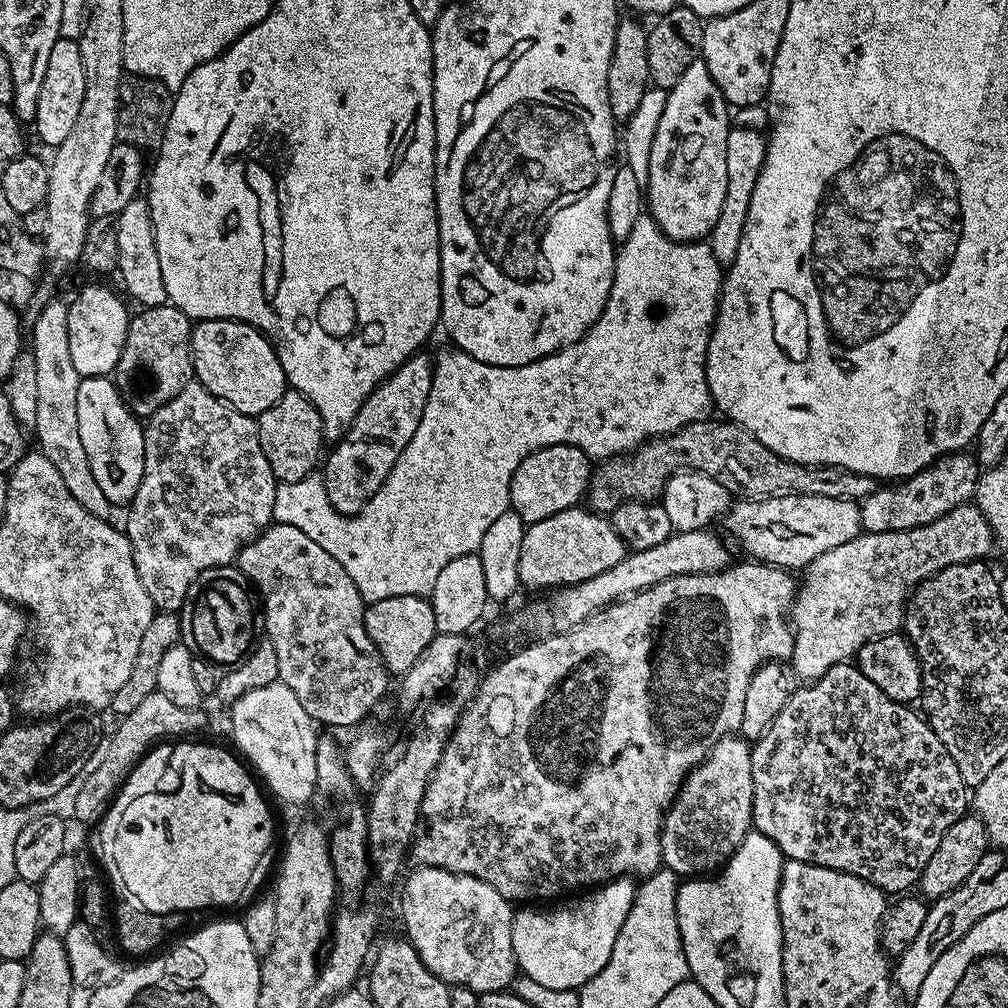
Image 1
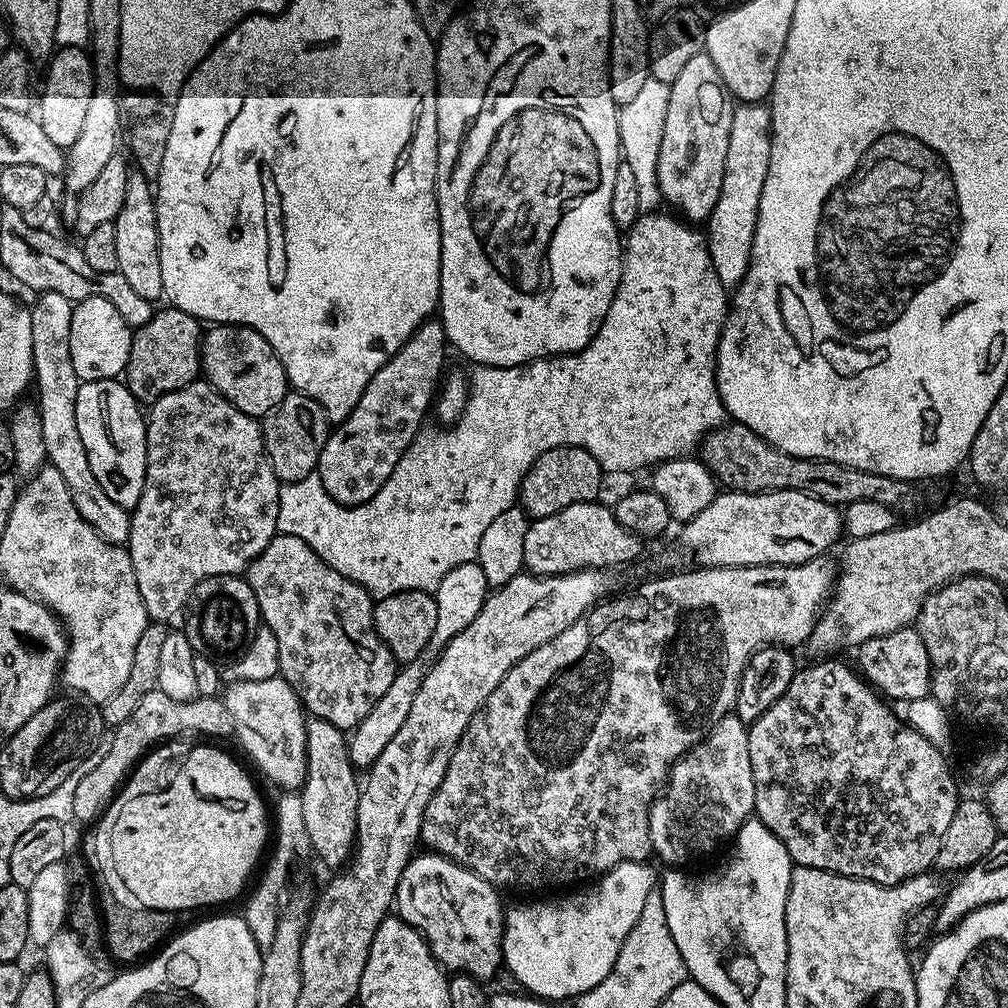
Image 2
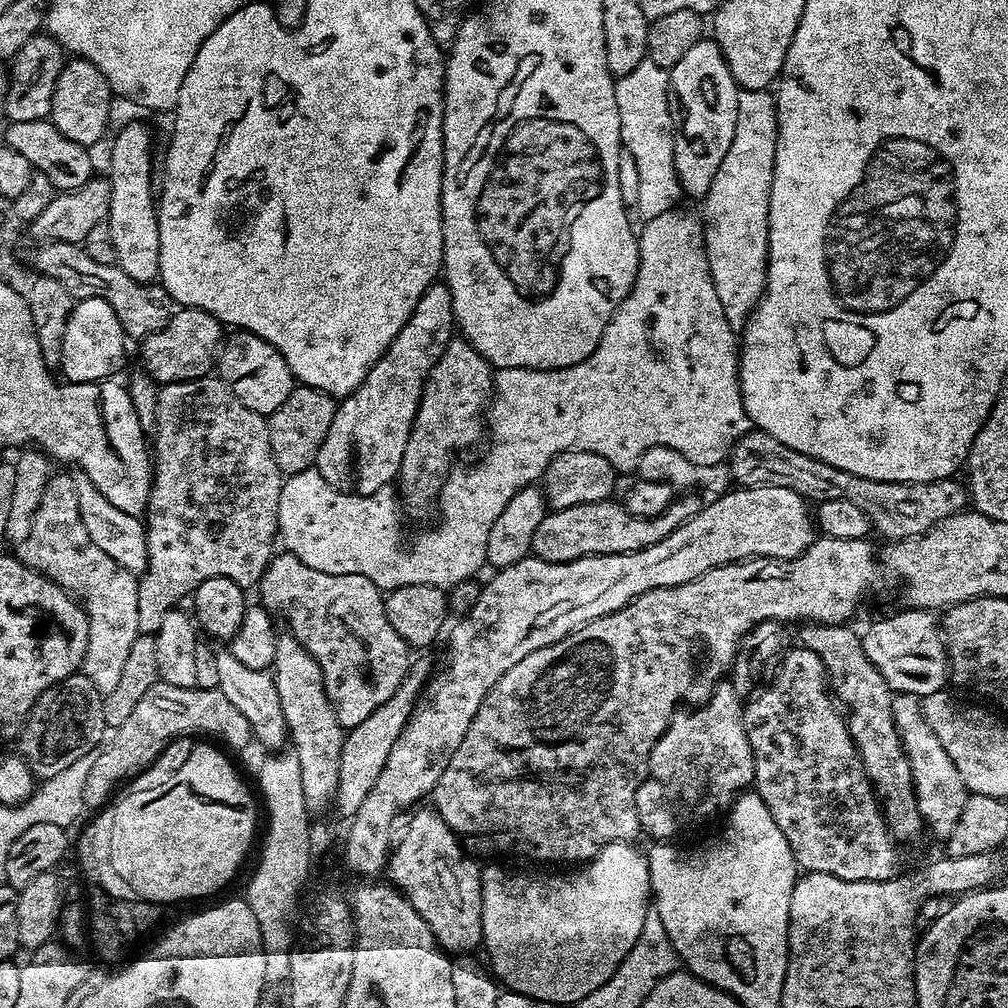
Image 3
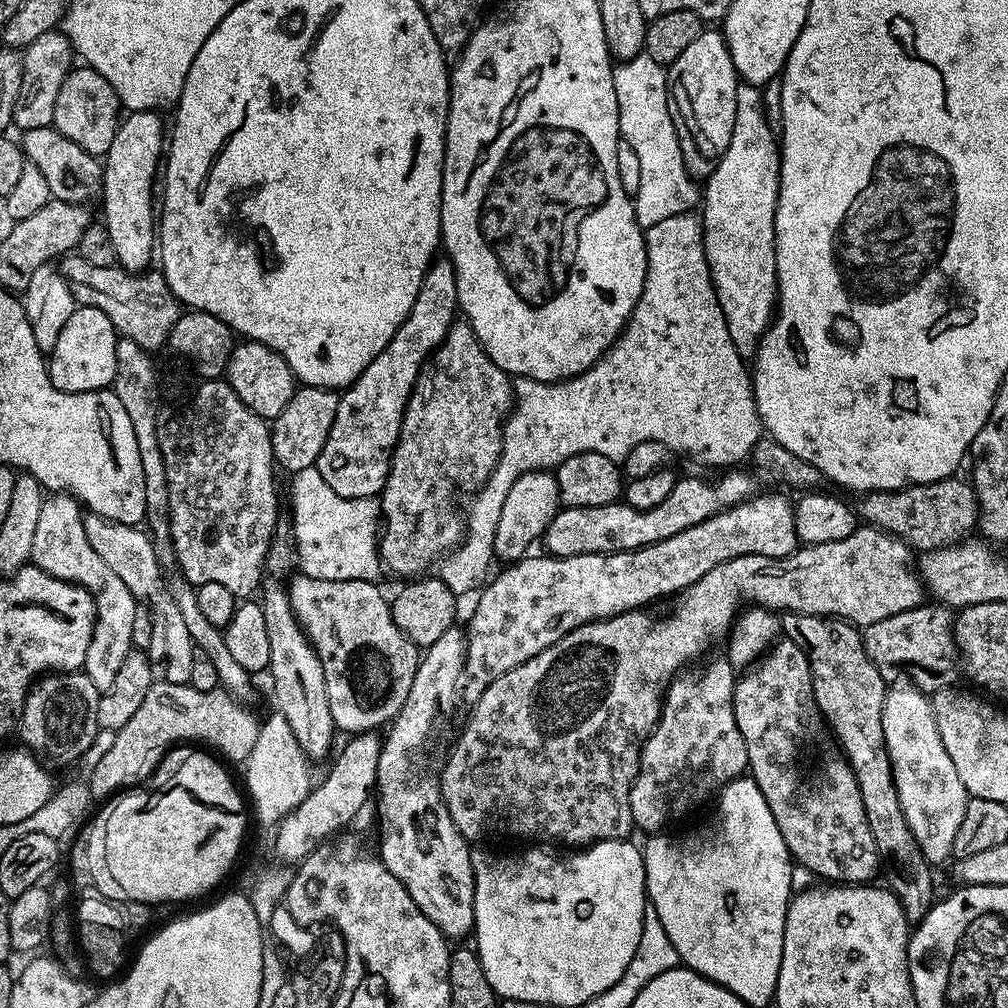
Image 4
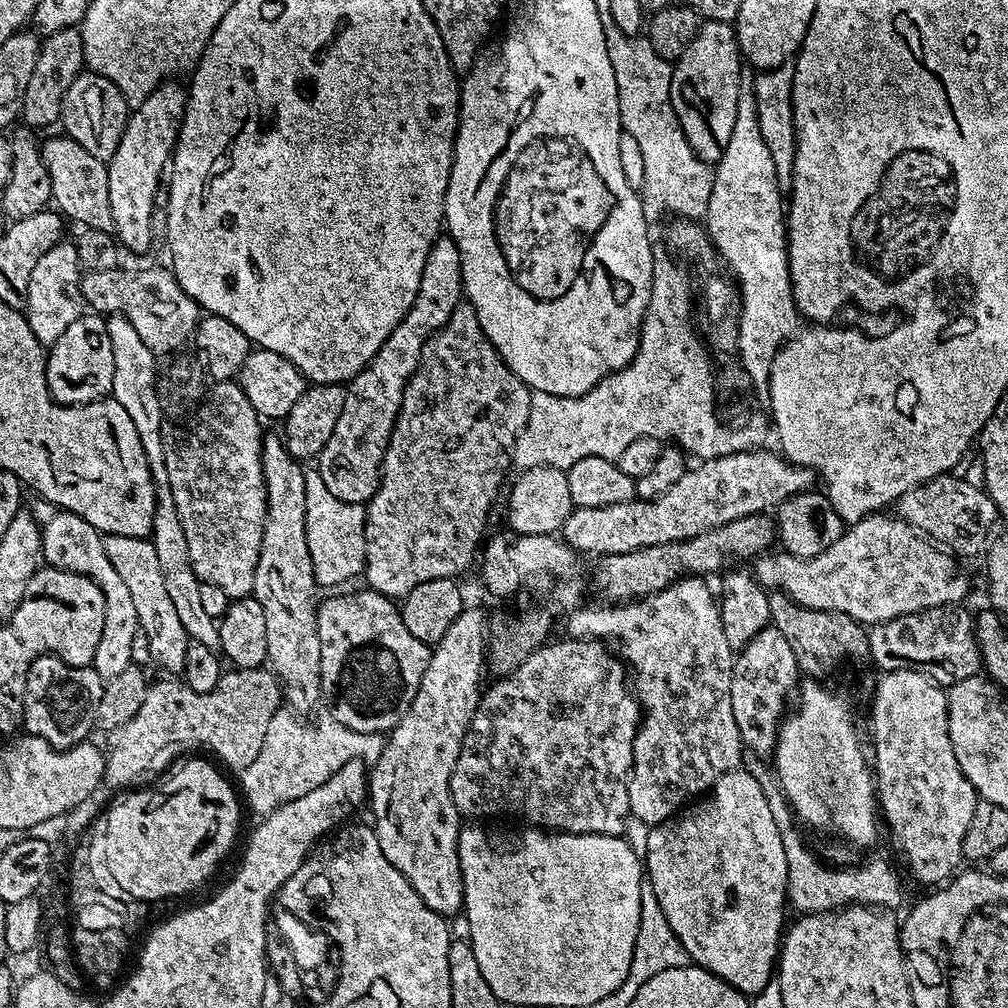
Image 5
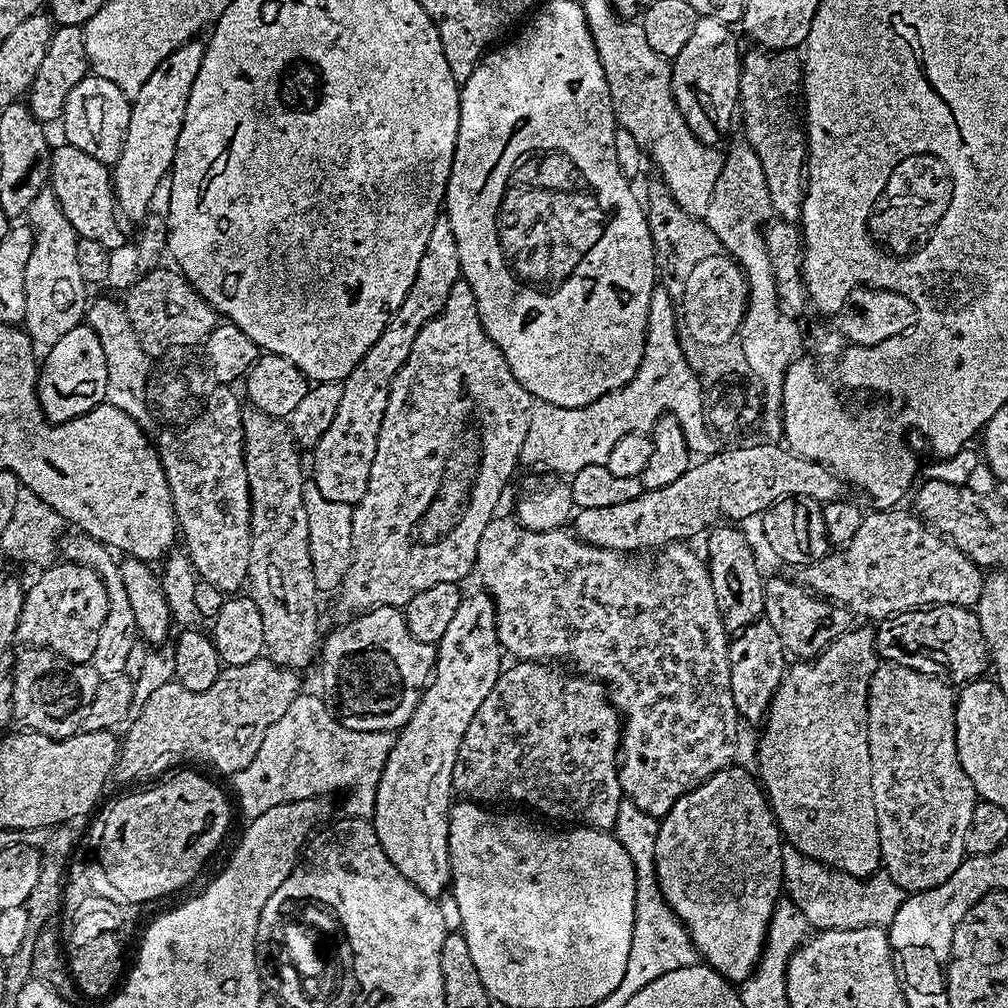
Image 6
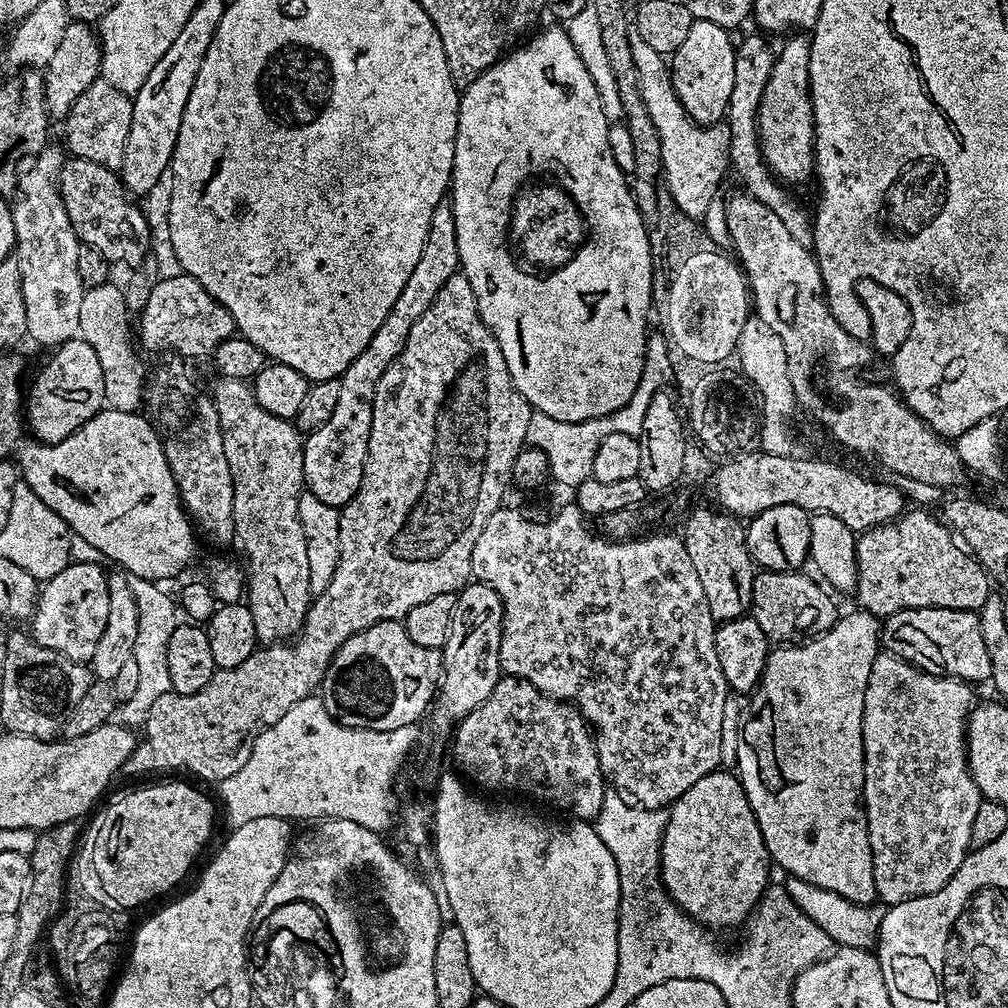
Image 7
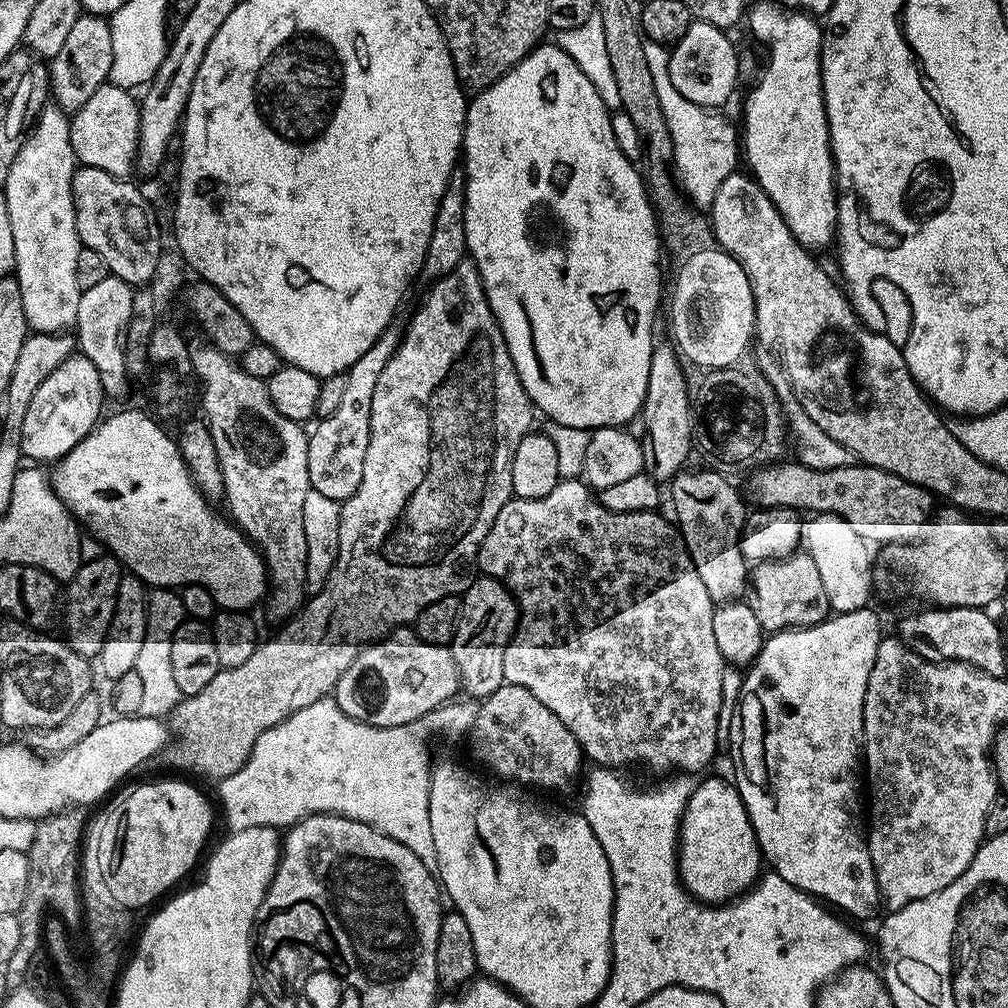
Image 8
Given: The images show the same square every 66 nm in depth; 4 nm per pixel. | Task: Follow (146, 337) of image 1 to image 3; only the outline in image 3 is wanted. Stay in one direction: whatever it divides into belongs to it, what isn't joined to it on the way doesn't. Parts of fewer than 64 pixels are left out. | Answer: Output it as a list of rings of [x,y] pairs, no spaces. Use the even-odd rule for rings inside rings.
[[[177,307],[160,329],[139,341],[140,360],[144,363],[143,375],[160,386],[183,380],[197,380],[209,375],[213,371],[222,343],[220,331],[220,321],[206,314],[206,310]]]

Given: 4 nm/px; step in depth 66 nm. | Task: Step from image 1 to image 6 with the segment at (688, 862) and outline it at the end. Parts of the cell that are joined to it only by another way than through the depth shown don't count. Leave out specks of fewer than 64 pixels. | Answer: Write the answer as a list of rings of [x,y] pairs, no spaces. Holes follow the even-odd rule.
[[[493,518],[488,523],[486,530],[482,530],[482,538],[478,538],[478,554],[476,555],[476,567],[474,569],[475,575],[480,575],[483,591],[487,592],[492,597],[494,606],[496,607],[496,633],[498,634],[498,642],[501,649],[505,653],[508,652],[513,657],[511,658],[516,662],[560,662],[556,660],[565,660],[568,664],[573,664],[575,671],[581,676],[586,676],[590,680],[602,682],[607,693],[608,699],[616,711],[622,714],[622,731],[620,733],[620,754],[618,757],[618,771],[620,773],[620,791],[623,799],[627,801],[631,807],[642,810],[648,816],[654,816],[662,818],[671,808],[674,806],[674,802],[678,802],[678,798],[682,798],[687,792],[692,792],[698,786],[702,786],[702,782],[706,782],[714,774],[718,774],[722,769],[729,767],[733,763],[733,737],[734,737],[734,725],[737,723],[738,717],[736,714],[736,707],[734,706],[734,698],[732,697],[732,691],[730,690],[730,666],[728,665],[728,645],[730,643],[729,637],[724,630],[724,623],[720,621],[720,615],[718,614],[718,602],[714,602],[714,586],[710,582],[708,577],[708,566],[703,559],[700,560],[694,553],[688,549],[689,545],[684,542],[677,542],[667,545],[655,553],[656,556],[651,560],[651,555],[648,554],[629,554],[627,552],[615,552],[614,550],[606,550],[605,548],[599,548],[598,546],[590,546],[585,540],[580,540],[578,537],[568,530],[561,530],[555,528],[554,530],[546,530],[545,532],[531,532],[523,528],[517,520],[514,518],[508,518],[508,520],[500,520],[501,518]]]

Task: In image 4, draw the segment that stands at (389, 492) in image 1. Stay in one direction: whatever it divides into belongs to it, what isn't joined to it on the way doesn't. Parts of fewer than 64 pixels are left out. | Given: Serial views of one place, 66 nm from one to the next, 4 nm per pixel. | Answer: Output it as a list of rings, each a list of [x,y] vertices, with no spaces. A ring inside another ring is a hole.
[[[691,211],[674,214],[674,218],[665,218],[662,222],[657,222],[655,226],[647,228],[644,232],[644,245],[646,246],[644,289],[634,306],[634,310],[628,315],[628,323],[624,325],[624,329],[620,331],[611,348],[600,357],[600,361],[586,369],[581,376],[571,376],[568,380],[557,380],[555,384],[523,378],[515,381],[512,411],[508,413],[502,425],[504,441],[502,442],[498,462],[494,466],[490,478],[475,493],[476,501],[469,506],[468,512],[466,508],[466,535],[464,539],[451,552],[447,553],[438,564],[438,569],[440,568],[438,579],[452,592],[463,594],[463,592],[473,591],[472,593],[475,593],[477,590],[483,589],[489,579],[496,555],[494,534],[498,531],[498,517],[502,514],[506,494],[510,494],[510,486],[514,486],[514,482],[518,482],[518,478],[522,478],[522,474],[555,470],[566,458],[583,452],[602,454],[606,458],[622,462],[626,458],[626,454],[630,454],[630,450],[634,450],[634,446],[638,446],[638,442],[662,442],[662,446],[666,446],[674,454],[680,455],[681,452],[682,455],[689,456],[690,459],[697,460],[700,464],[713,464],[716,470],[724,470],[729,466],[739,465],[736,464],[739,460],[747,461],[753,448],[756,447],[756,443],[762,439],[762,425],[760,415],[756,412],[756,400],[752,397],[750,376],[746,371],[745,361],[738,350],[735,349],[734,342],[731,341],[726,326],[726,318],[723,317],[722,308],[716,301],[715,286],[712,284],[711,270],[708,269],[707,256],[704,253],[704,226],[701,223],[701,217],[695,211]],[[317,468],[298,470],[292,480],[290,539],[303,575],[319,580],[371,580],[382,572],[378,547],[379,503],[373,497],[342,498],[326,486]]]

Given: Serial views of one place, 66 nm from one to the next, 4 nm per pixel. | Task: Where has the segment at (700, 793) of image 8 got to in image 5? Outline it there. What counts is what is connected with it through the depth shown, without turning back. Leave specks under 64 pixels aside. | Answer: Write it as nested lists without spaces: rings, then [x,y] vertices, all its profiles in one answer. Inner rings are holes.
[[[742,767],[736,768],[733,772],[722,774],[722,778],[718,778],[718,782],[710,789],[710,792],[711,794],[705,795],[699,802],[693,803],[687,811],[677,815],[671,822],[649,827],[648,837],[642,845],[642,864],[646,869],[647,883],[651,884],[654,894],[658,898],[658,906],[662,906],[662,914],[666,914],[666,922],[670,922],[670,930],[674,930],[678,942],[686,950],[689,961],[695,967],[712,972],[718,978],[726,981],[731,988],[736,988],[745,996],[752,998],[766,985],[773,983],[774,973],[778,968],[782,933],[786,928],[786,920],[784,924],[784,908],[786,909],[787,901],[786,855],[782,850],[778,829],[774,826],[773,815],[770,814],[769,803],[766,802],[762,788],[754,780],[752,774],[744,772]]]

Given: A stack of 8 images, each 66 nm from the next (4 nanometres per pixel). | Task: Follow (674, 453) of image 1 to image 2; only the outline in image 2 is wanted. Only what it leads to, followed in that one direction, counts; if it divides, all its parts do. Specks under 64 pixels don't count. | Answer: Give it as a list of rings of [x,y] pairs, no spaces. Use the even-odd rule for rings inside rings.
[[[735,422],[725,423],[714,432],[709,432],[702,441],[702,459],[712,469],[717,481],[725,489],[737,492],[777,492],[778,490],[798,490],[807,496],[825,500],[828,504],[847,506],[854,502],[878,502],[897,513],[912,512],[916,508],[916,492],[911,483],[906,480],[895,480],[882,474],[870,474],[866,470],[858,470],[854,466],[842,466],[829,460],[811,460],[794,454],[786,454],[766,442],[754,430],[745,424]]]

